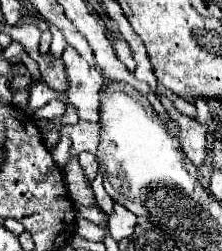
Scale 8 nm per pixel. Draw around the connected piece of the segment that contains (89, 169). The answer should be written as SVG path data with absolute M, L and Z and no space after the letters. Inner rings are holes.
M81 152L79 154L79 164L83 168L83 174L85 174L87 182L91 184L95 180L95 176L97 176L97 160L95 160L95 156L89 154L89 152Z

